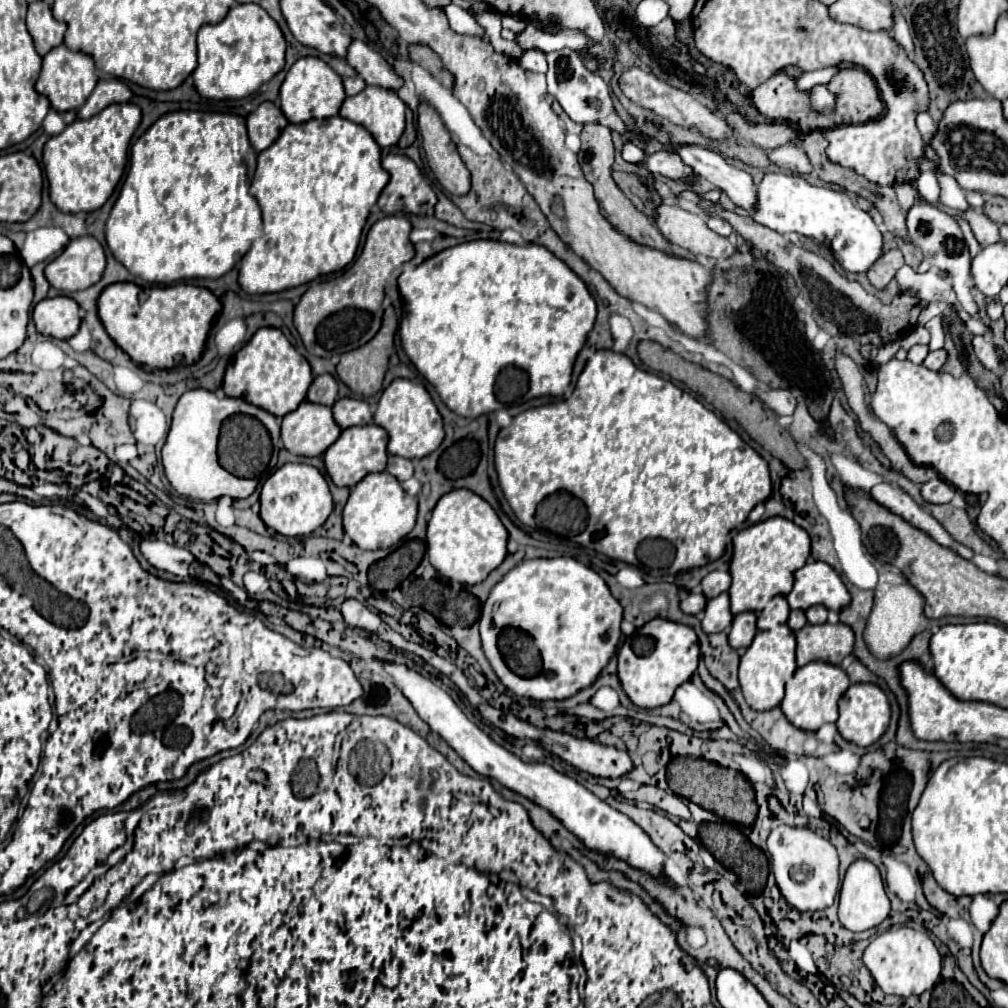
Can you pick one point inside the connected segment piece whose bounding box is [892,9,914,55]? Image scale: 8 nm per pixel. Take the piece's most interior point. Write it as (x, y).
(900, 30)

